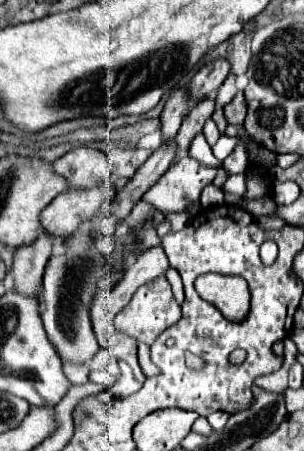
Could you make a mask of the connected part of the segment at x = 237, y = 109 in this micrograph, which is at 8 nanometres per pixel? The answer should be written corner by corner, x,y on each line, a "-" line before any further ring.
237,91
237,95
233,97
233,101
223,107
223,113
225,113
225,119
227,119
229,125
241,125
245,121
247,105
245,105
243,91

